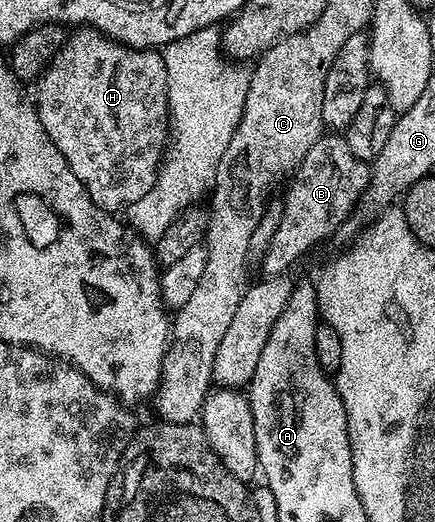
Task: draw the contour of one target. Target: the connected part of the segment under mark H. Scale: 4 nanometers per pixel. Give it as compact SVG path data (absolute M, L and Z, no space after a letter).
M87 25L73 31L76 32L65 38L56 56L44 68L38 80L40 88L36 91L34 106L40 115L40 120L50 137L50 141L54 141L54 145L58 145L62 157L66 157L66 165L70 165L74 177L78 177L78 181L82 181L82 185L88 190L89 197L104 211L116 213L119 212L119 207L120 210L127 209L131 203L138 201L138 197L146 197L146 193L150 193L150 189L156 183L156 172L159 171L160 164L165 158L164 146L167 143L169 146L170 143L170 67L169 64L168 67L164 64L164 59L160 56L163 54L159 50L125 47L124 44L117 43L116 40L108 38L107 35L101 35L99 31Z

